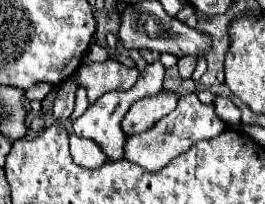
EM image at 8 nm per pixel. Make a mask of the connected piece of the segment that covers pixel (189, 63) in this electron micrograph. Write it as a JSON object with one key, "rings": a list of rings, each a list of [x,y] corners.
{"rings":[[[191,55],[181,57],[179,63],[177,63],[177,67],[179,67],[179,75],[181,75],[183,79],[191,79],[191,75],[193,75],[193,71],[195,71],[195,63],[197,63],[197,59],[191,57]]]}

